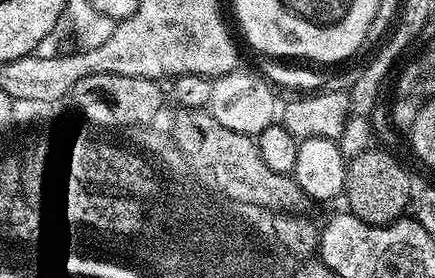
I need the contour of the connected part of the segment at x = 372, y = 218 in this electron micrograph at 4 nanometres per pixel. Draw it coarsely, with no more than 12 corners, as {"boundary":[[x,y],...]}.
{"boundary":[[369,148],[348,162],[343,197],[369,226],[409,209],[412,178]]}

